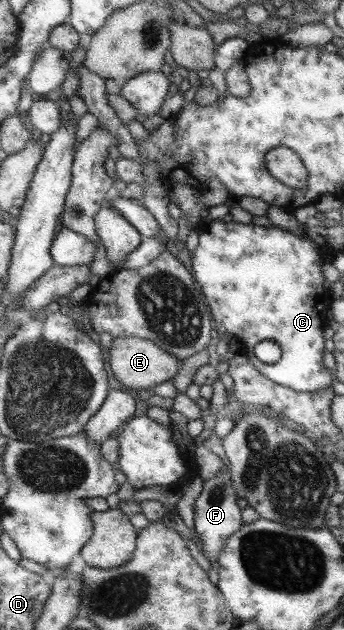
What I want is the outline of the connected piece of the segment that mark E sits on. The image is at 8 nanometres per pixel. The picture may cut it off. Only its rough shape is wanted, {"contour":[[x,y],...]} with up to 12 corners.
{"contour":[[137,336],[113,338],[109,367],[125,389],[172,381],[179,359]]}

